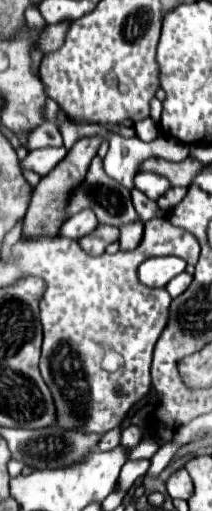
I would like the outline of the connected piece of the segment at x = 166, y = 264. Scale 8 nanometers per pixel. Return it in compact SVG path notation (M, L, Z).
M147 258L139 270L139 282L151 288L163 288L171 278L185 270L185 260L181 258Z

